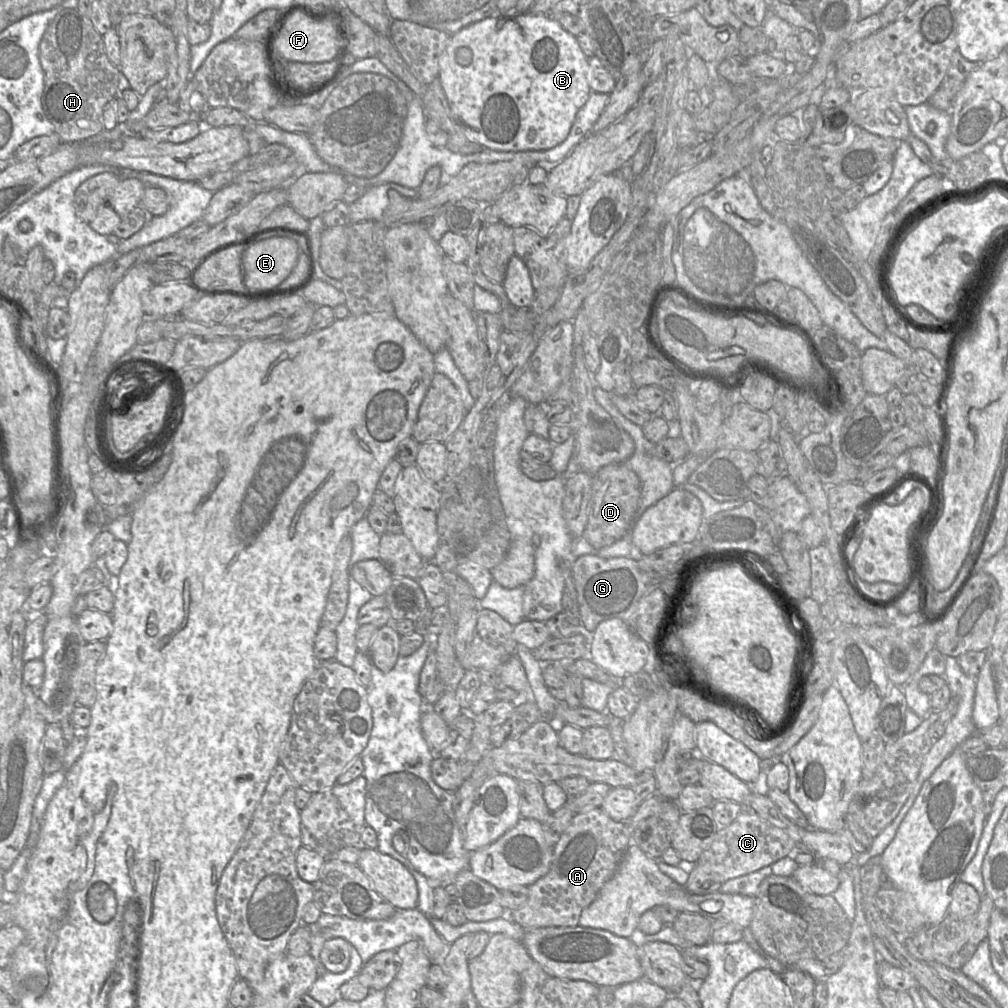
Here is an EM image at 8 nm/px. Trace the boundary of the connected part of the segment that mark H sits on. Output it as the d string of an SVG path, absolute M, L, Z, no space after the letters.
M77 8L61 9L41 39L39 60L44 71L42 109L61 141L80 143L105 130L103 110L119 94L120 69L107 57L103 37L90 18L81 15Z

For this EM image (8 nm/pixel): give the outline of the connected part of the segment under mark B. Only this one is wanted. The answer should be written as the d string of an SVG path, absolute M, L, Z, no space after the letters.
M523 13L488 17L475 22L451 36L439 60L438 78L447 97L455 121L462 127L465 135L479 143L484 149L502 152L523 152L549 150L561 144L568 137L576 114L587 102L590 93L590 65L576 36L566 31L556 18L548 14Z

